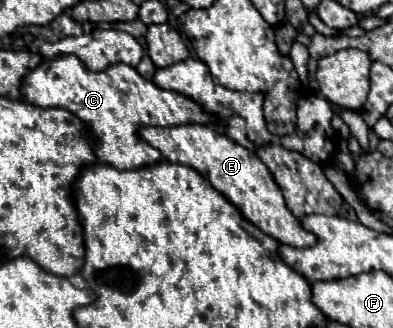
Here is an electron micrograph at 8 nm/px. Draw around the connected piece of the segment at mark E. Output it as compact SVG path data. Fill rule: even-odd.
M210 125L142 127L140 135L144 141L156 147L166 161L188 165L202 173L202 177L206 177L214 189L218 189L248 221L258 225L266 235L292 247L314 247L318 243L318 237L306 231L288 209L282 189L276 185L270 169L256 153L234 143L228 135L216 131Z

